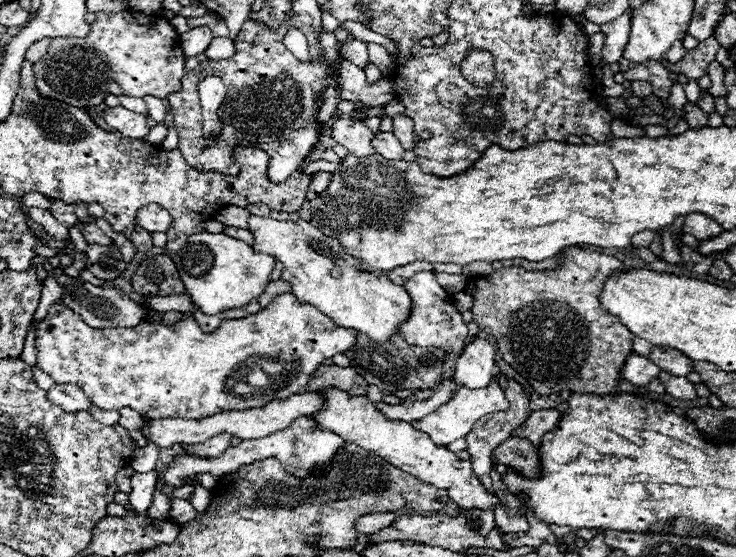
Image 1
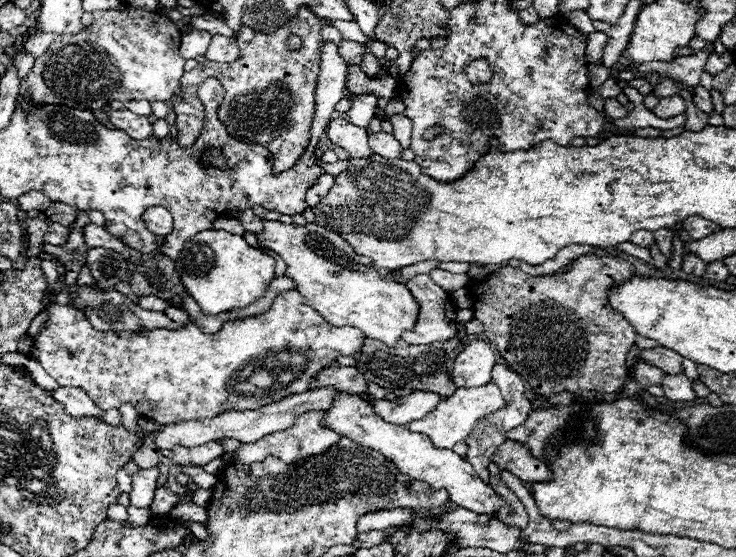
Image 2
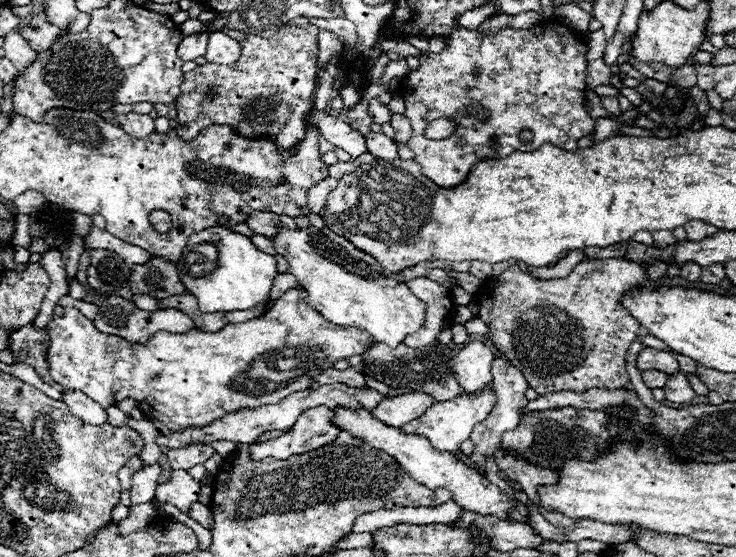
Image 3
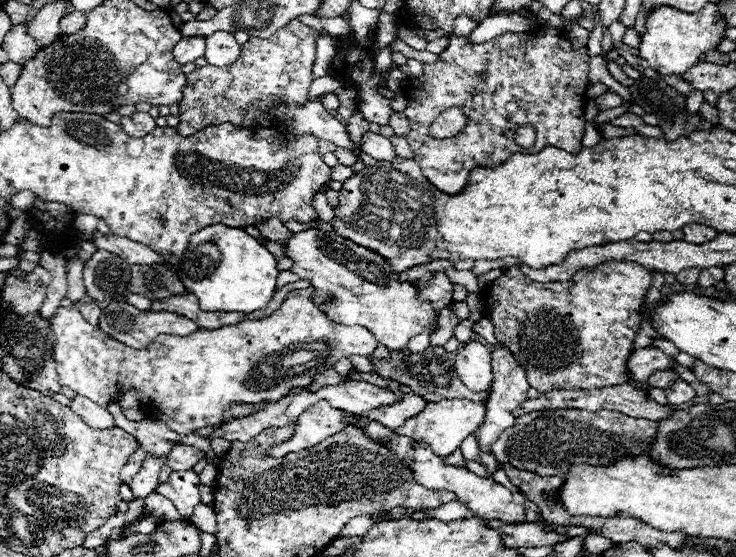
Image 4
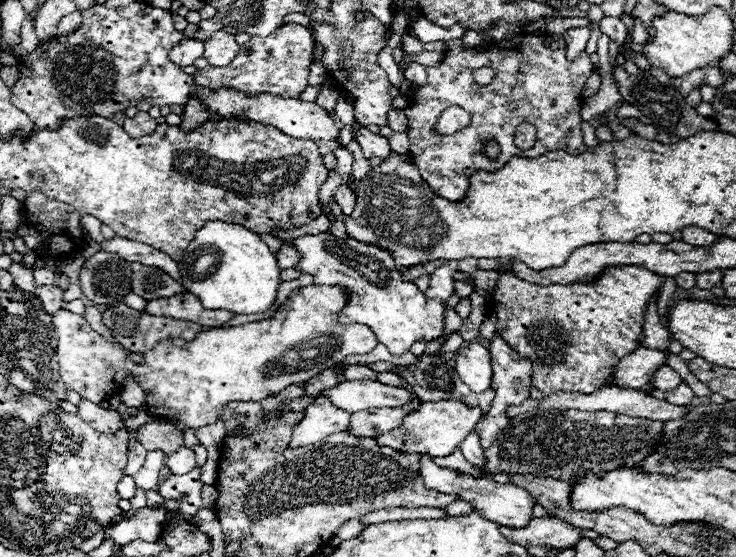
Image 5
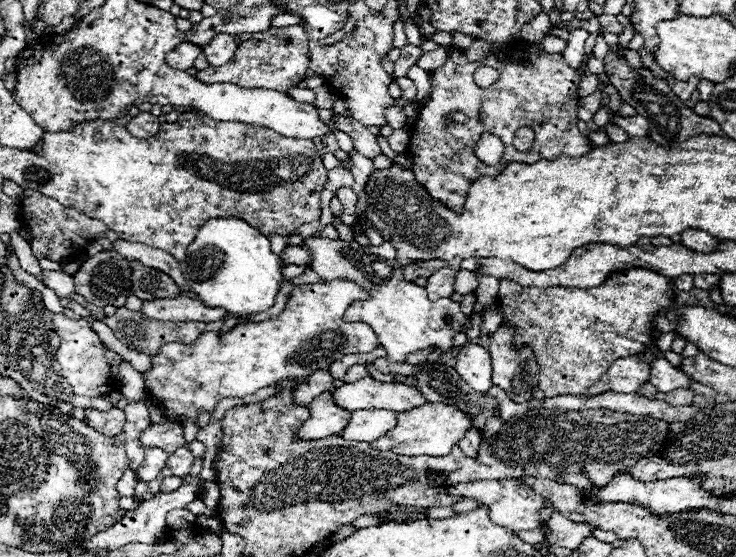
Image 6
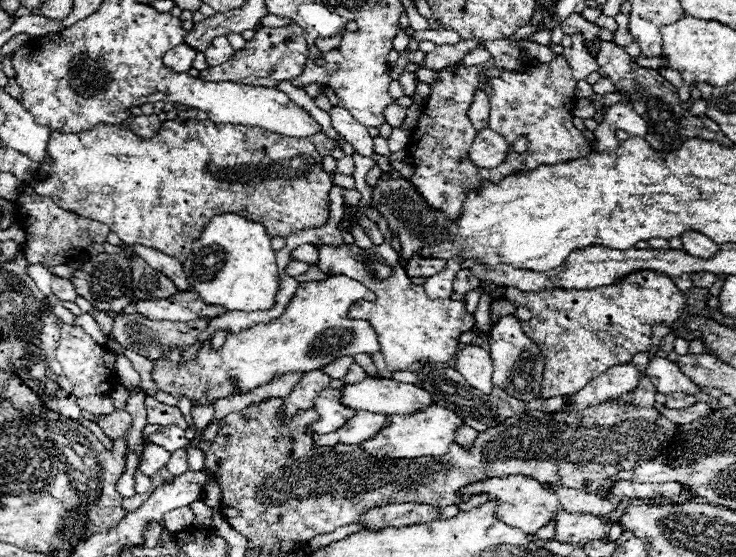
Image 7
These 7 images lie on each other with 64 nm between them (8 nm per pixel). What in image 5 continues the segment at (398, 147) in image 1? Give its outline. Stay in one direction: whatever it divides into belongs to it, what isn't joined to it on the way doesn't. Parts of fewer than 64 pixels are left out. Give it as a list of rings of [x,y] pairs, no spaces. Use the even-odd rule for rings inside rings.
[[[360,126],[354,132],[354,138],[360,144],[366,158],[384,158],[386,160],[390,156],[390,144],[388,144],[388,140],[384,136],[372,134],[368,128]]]

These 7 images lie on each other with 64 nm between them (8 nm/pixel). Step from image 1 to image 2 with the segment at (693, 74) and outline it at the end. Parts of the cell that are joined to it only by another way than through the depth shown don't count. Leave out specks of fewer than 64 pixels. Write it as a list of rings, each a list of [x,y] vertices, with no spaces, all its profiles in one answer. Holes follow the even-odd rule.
[[[700,50],[694,56],[682,56],[674,62],[646,62],[646,64],[634,64],[634,66],[642,74],[652,72],[652,74],[658,74],[660,78],[670,78],[684,86],[698,86],[708,54],[710,54],[708,50]]]

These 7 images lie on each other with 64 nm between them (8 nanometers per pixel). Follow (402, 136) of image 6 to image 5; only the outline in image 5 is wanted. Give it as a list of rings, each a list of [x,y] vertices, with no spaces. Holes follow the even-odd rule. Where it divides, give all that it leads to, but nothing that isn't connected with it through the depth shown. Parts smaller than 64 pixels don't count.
[[[394,132],[390,136],[390,148],[396,154],[408,154],[408,134],[406,132]]]

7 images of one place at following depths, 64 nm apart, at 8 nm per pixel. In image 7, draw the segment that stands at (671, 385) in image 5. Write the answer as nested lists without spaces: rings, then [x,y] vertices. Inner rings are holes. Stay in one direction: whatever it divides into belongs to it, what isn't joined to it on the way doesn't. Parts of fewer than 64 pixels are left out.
[[[650,358],[650,364],[646,368],[646,374],[650,378],[650,382],[656,386],[658,392],[662,394],[672,394],[672,392],[686,392],[696,396],[700,392],[700,388],[680,372],[680,368],[666,360],[666,358]]]

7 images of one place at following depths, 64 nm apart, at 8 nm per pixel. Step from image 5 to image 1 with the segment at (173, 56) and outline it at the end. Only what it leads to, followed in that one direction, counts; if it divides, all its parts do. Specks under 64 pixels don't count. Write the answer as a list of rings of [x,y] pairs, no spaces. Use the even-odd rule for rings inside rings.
[[[206,26],[192,28],[180,36],[180,48],[184,52],[184,58],[192,58],[198,54],[204,54],[208,44],[212,42],[212,32]]]

